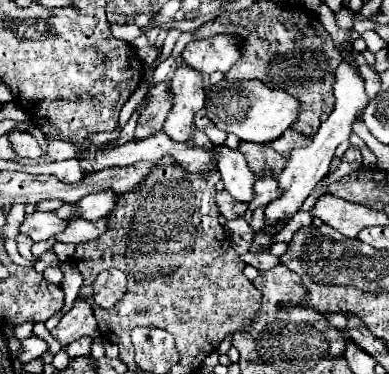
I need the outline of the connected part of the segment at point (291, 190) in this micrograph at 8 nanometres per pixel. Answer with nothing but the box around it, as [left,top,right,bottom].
[266,44,368,226]

